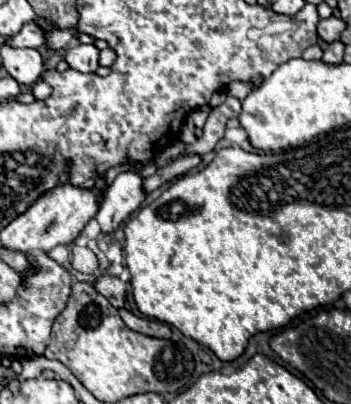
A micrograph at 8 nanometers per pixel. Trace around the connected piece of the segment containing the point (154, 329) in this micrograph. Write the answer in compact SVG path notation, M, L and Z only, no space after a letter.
M120 308L120 318L134 332L140 332L140 334L146 334L146 336L154 336L154 338L170 338L170 328L164 322L158 322L158 320L152 320L152 318L138 318L126 308Z

